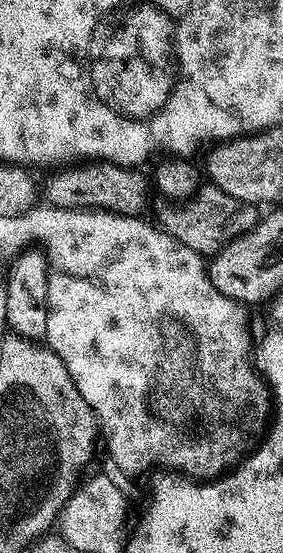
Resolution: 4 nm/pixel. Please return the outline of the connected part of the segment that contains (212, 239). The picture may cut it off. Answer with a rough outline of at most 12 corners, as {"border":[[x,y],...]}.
{"border":[[211,183],[172,203],[160,228],[201,255],[251,231],[257,206]]}

